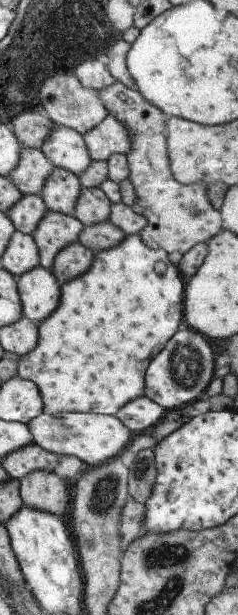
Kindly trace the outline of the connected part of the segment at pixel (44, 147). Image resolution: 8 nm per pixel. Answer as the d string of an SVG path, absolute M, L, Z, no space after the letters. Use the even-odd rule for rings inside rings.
M53 124L38 150L55 167L81 173L91 161L80 133L65 126Z

